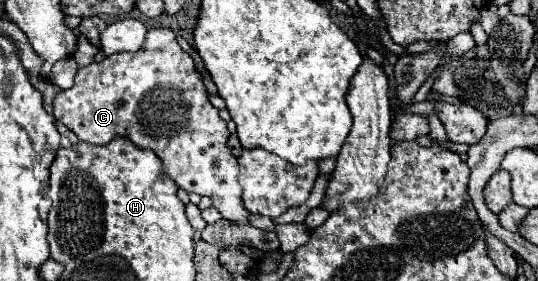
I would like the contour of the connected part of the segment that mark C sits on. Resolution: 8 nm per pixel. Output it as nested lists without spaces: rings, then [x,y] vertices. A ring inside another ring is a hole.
[[[150,29],[146,33],[144,45],[136,53],[116,53],[100,63],[92,63],[88,67],[78,69],[74,85],[70,89],[60,91],[54,97],[52,107],[54,119],[64,123],[80,141],[92,145],[106,145],[116,135],[126,137],[136,147],[154,151],[162,161],[164,175],[174,179],[180,189],[184,189],[186,193],[210,197],[224,219],[232,223],[248,223],[250,211],[242,203],[242,189],[236,181],[236,157],[226,145],[230,135],[226,123],[218,117],[218,109],[212,107],[202,79],[194,69],[192,57],[182,51],[176,41],[176,35],[170,29]]]

